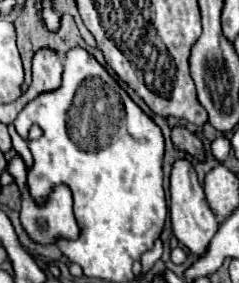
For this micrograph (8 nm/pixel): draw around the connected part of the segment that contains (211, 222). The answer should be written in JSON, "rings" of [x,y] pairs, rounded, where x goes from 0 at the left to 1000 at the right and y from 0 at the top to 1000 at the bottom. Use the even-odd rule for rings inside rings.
{"rings":[[[745,562],[728,597],[720,597],[720,625],[711,625],[711,760],[720,760],[728,830],[753,852],[753,866],[778,873],[812,908],[845,908],[870,887],[879,845],[904,830],[921,788],[904,781],[904,760],[870,731],[862,696],[854,696],[854,668],[828,647],[812,590],[787,562]]]}

